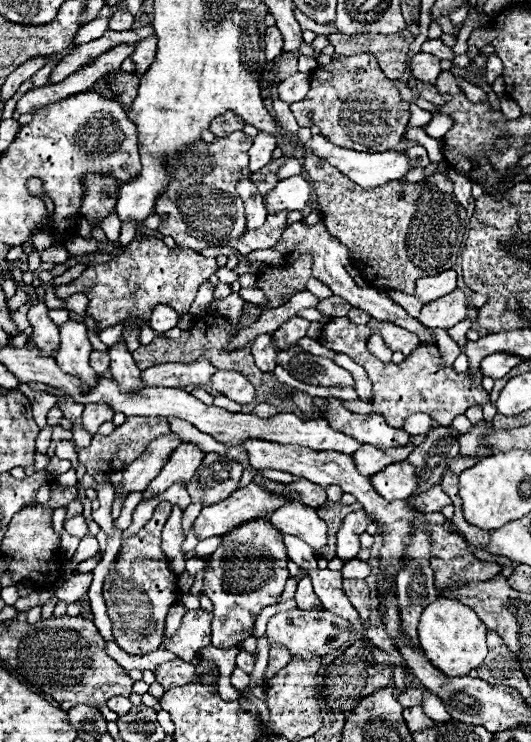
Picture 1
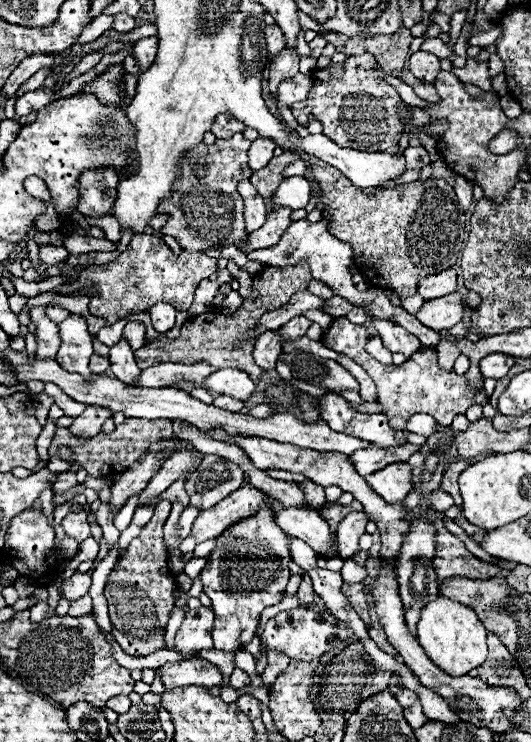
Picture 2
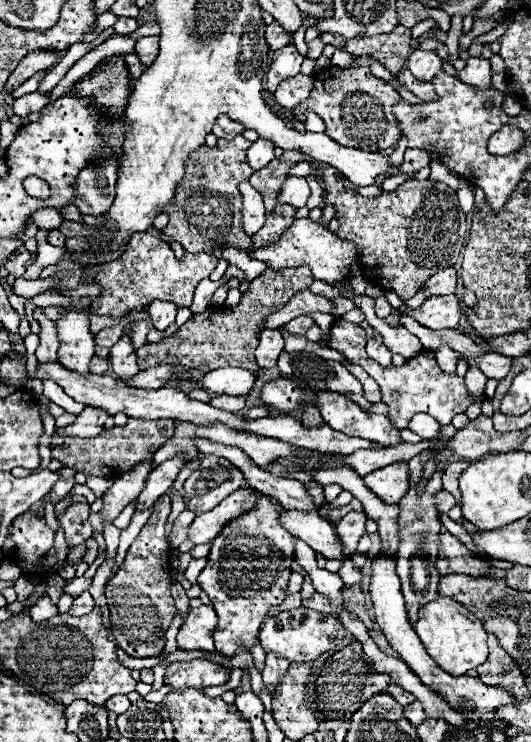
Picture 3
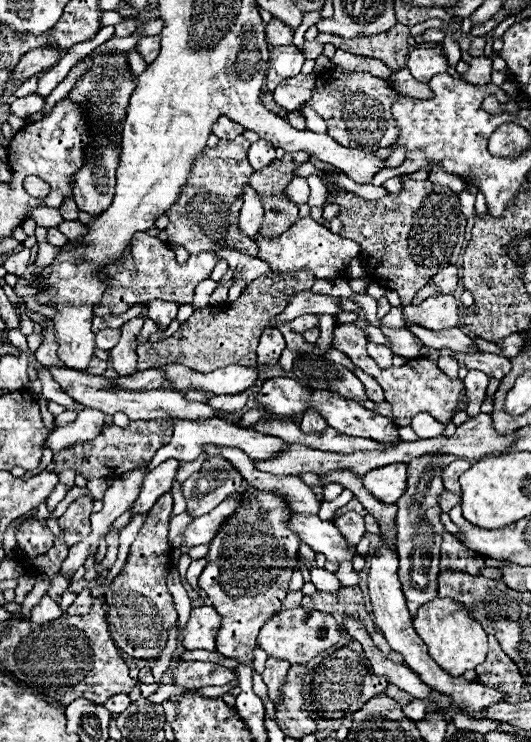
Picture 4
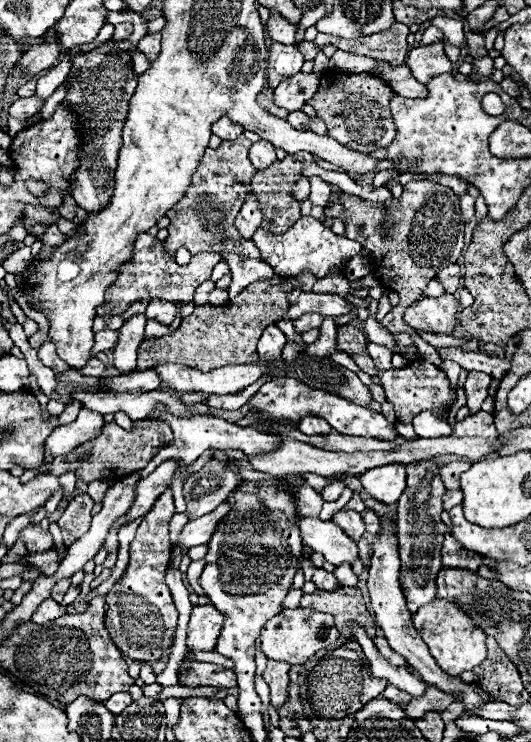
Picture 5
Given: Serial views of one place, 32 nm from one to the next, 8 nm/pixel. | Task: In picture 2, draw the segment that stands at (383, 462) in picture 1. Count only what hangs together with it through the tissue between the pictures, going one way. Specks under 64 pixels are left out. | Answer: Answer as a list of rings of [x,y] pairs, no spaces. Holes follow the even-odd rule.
[[[402,444],[402,446],[394,446],[394,448],[384,448],[384,450],[376,450],[376,446],[368,446],[362,450],[356,450],[350,456],[350,460],[362,476],[368,476],[368,474],[374,474],[374,472],[386,468],[388,464],[406,462],[418,448],[420,446],[414,446],[414,444]]]

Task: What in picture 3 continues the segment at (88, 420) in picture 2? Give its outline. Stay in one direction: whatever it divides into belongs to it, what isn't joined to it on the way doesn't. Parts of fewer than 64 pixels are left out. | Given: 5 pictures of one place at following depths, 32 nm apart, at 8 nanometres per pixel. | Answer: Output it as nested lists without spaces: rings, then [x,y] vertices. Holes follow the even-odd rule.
[[[84,408],[82,414],[76,416],[74,424],[64,428],[64,436],[60,436],[60,434],[52,436],[52,446],[60,446],[64,438],[92,438],[92,436],[98,436],[102,432],[104,420],[108,416],[110,414],[102,410],[102,408]]]

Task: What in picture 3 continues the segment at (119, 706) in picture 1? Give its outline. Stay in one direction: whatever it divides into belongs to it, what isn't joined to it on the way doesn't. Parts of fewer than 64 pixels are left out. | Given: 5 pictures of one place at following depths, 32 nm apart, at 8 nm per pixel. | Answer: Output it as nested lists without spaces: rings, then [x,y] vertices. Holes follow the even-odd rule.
[[[112,696],[104,706],[106,706],[106,710],[112,710],[116,714],[124,714],[130,708],[130,704],[132,702],[126,696]]]

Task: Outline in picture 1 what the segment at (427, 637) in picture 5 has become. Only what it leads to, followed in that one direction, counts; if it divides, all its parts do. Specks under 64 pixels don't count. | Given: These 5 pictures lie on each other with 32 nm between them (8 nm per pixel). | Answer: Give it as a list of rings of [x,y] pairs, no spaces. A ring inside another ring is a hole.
[[[438,598],[434,604],[428,604],[422,612],[418,634],[424,656],[430,660],[434,668],[438,668],[446,676],[468,676],[468,672],[478,668],[484,656],[488,654],[484,624],[472,612],[472,608],[456,600]]]

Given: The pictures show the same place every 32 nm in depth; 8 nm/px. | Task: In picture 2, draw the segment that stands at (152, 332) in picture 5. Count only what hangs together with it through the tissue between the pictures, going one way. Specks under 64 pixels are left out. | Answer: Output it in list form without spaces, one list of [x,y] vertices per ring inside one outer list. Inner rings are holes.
[[[133,321],[128,323],[123,331],[123,337],[127,339],[133,351],[144,345],[146,326],[143,322]]]

